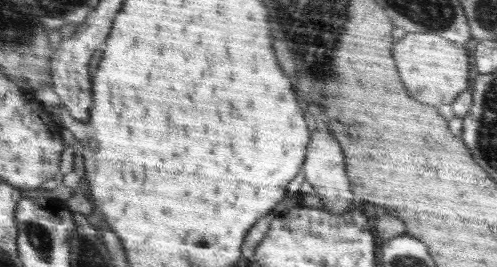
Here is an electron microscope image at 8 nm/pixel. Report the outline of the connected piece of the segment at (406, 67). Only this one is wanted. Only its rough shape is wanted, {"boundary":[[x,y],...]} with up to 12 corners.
{"boundary":[[435,31],[393,46],[399,76],[423,104],[471,89],[463,44]]}

